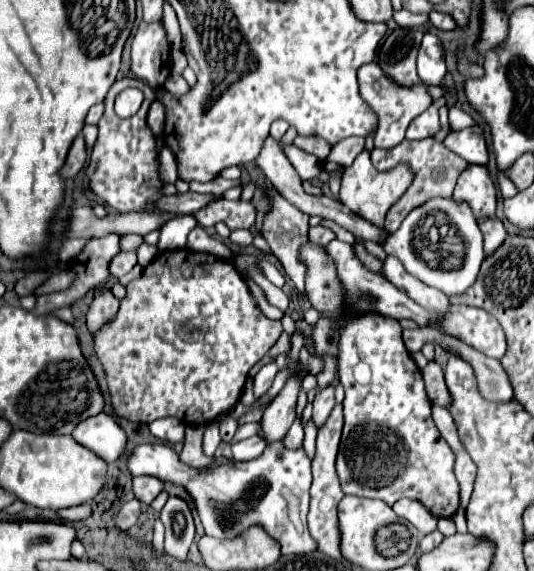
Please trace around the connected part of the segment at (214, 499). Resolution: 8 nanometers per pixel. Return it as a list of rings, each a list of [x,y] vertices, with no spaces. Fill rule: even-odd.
[[[149,443],[133,449],[127,469],[131,475],[153,475],[161,481],[183,485],[195,499],[205,533],[211,537],[229,539],[245,533],[253,525],[263,525],[265,531],[281,543],[283,555],[311,553],[317,549],[307,529],[312,472],[311,459],[303,447],[283,449],[281,445],[269,445],[261,457],[239,463],[239,467],[227,459],[215,459],[215,467],[211,469],[191,469],[179,461],[177,453],[169,445]],[[301,461],[305,461],[305,467]]]

